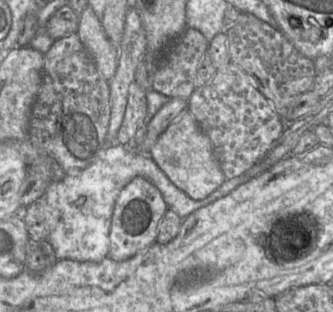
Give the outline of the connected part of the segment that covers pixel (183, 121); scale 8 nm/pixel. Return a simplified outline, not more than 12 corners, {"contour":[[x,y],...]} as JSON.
{"contour":[[188,108],[150,156],[194,200],[226,180]]}

